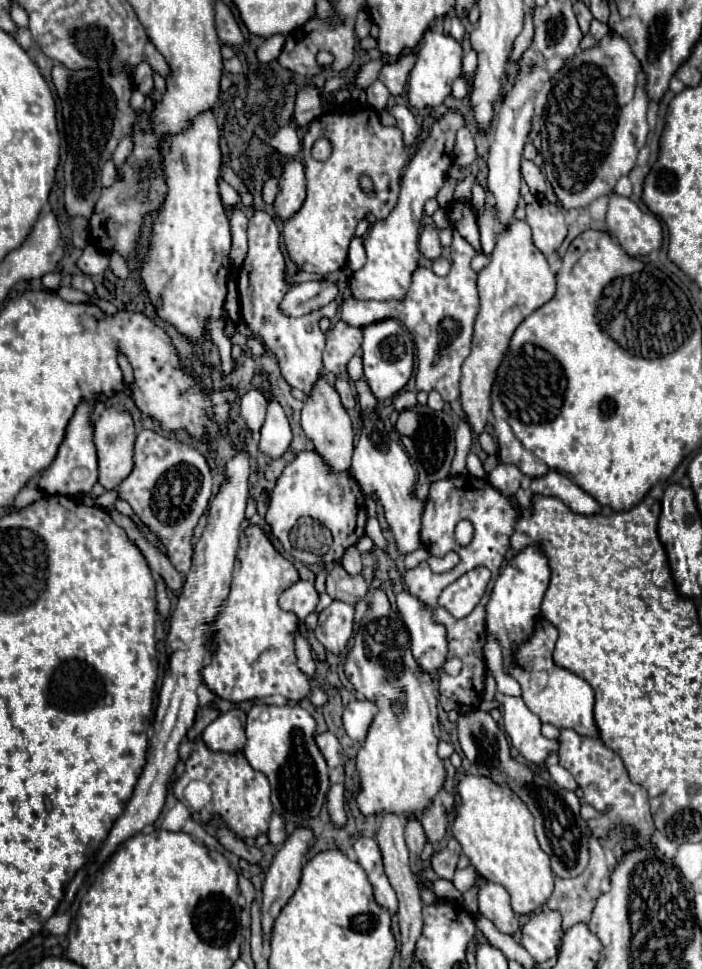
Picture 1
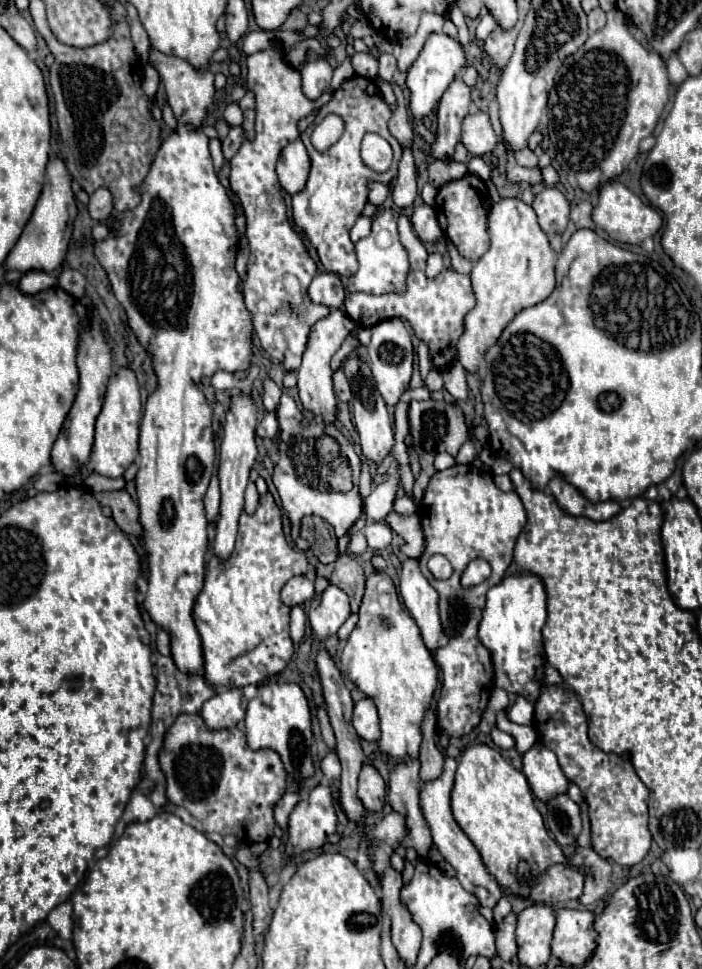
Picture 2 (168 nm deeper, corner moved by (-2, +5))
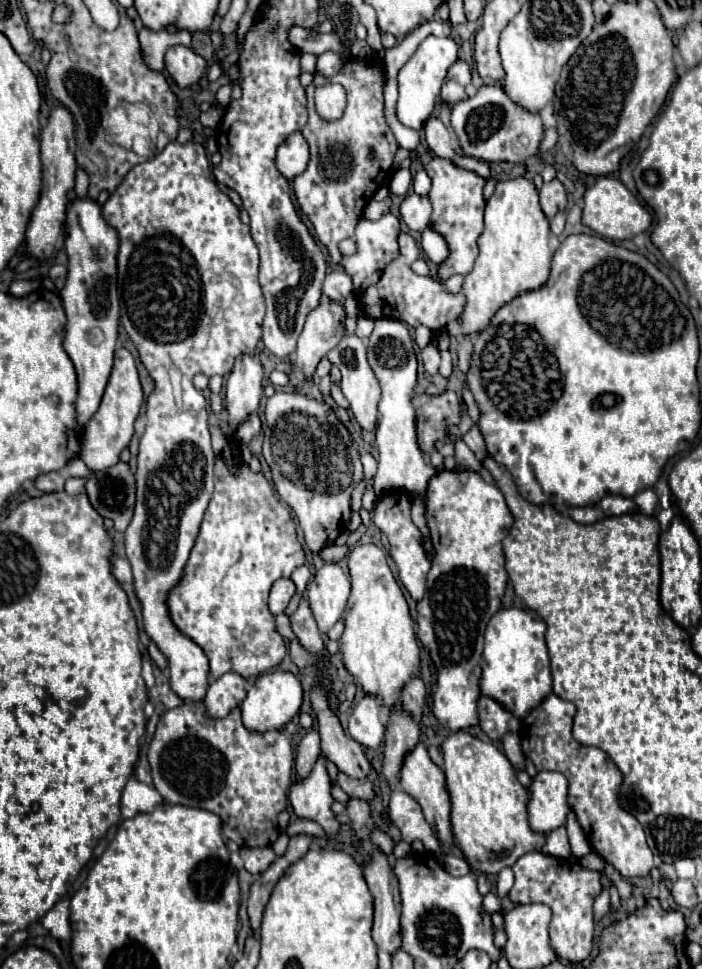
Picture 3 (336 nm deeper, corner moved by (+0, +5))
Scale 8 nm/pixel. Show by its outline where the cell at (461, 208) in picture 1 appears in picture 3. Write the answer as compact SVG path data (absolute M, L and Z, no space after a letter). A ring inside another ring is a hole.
M431 159L425 165L427 175L431 177L433 185L429 191L429 201L433 205L433 217L431 217L431 229L441 233L449 245L449 257L439 265L439 279L445 281L455 273L467 275L473 269L473 263L479 255L479 245L477 239L483 233L483 209L485 209L485 199L483 199L483 185L485 179L479 177L473 171L465 171L445 159Z

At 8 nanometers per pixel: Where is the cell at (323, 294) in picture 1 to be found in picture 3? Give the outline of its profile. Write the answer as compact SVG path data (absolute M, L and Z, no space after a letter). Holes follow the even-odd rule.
M333 269L325 275L321 291L331 301L341 301L341 299L347 299L353 293L353 285L351 285L349 275L343 269Z

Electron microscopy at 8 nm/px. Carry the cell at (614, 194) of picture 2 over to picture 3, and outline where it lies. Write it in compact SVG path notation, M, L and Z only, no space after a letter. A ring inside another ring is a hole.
M599 177L593 187L585 191L585 207L583 207L583 225L591 227L605 239L611 241L625 241L633 239L635 235L647 231L653 223L649 211L635 199L635 195L615 177Z

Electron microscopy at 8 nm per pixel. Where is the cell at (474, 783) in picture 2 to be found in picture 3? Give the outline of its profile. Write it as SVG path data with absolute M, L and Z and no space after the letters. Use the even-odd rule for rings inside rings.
M465 731L449 735L441 749L451 797L451 827L469 865L483 875L497 875L503 867L511 867L521 855L541 851L545 835L529 827L525 815L529 795L517 781L515 769L505 753L501 753L493 743L485 743Z

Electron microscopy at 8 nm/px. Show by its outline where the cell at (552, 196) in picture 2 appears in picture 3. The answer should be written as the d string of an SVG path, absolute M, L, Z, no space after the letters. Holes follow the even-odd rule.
M559 179L543 185L543 189L539 191L539 205L541 205L547 219L553 219L559 211L565 211L567 193L565 193L565 187L561 185Z

